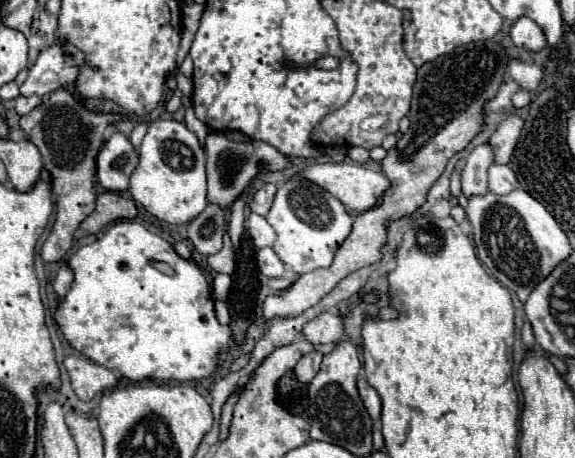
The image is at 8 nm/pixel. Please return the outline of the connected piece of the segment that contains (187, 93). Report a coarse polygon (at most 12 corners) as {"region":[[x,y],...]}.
{"region":[[177,74],[179,90],[183,92],[183,106],[191,104],[193,82]]}

